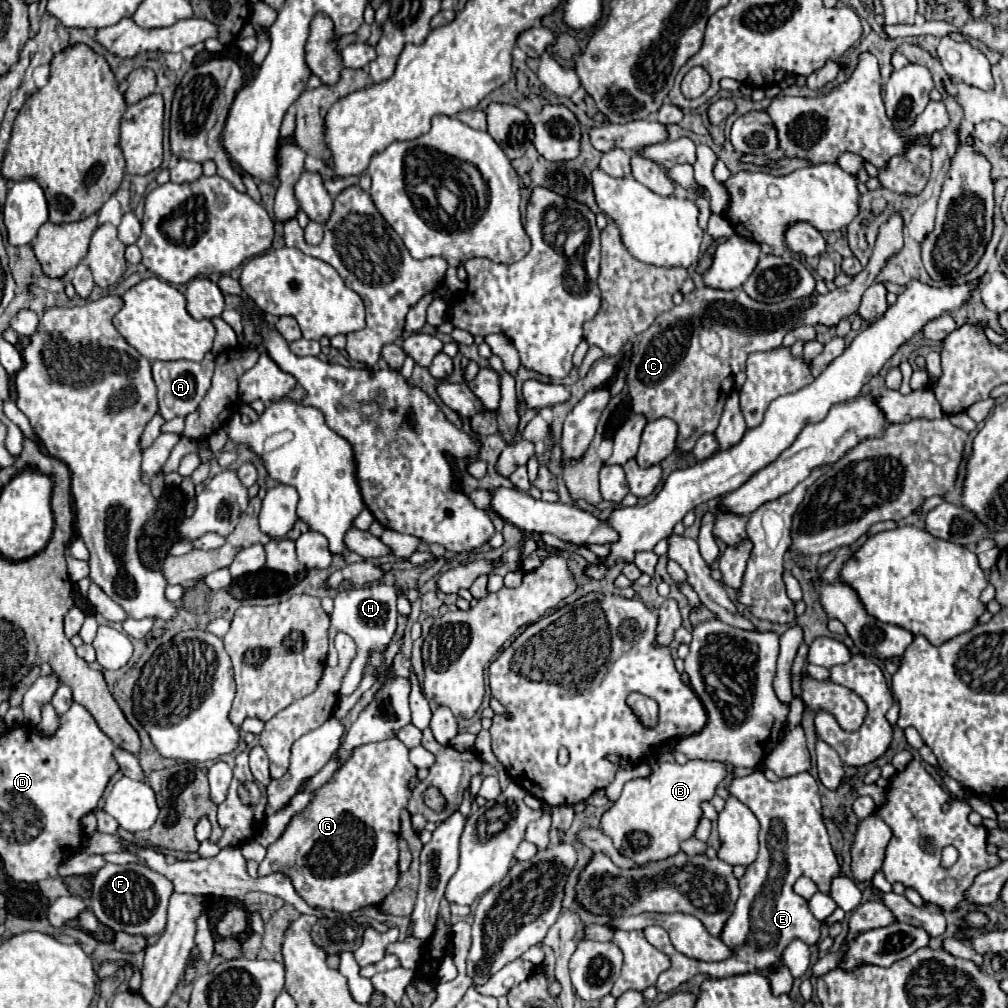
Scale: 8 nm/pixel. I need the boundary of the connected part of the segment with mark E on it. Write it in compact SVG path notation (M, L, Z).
M754 772L744 778L734 778L730 794L744 802L760 822L760 854L754 864L746 868L746 876L740 880L740 898L732 916L728 918L720 940L734 952L724 962L702 962L676 952L660 926L648 926L644 930L646 940L670 958L670 968L658 976L656 988L670 992L696 974L710 978L728 978L734 974L746 974L756 970L772 970L780 964L782 952L792 940L802 940L814 946L820 938L822 922L812 916L806 900L794 894L792 886L800 876L812 878L820 892L828 894L830 880L840 872L838 858L830 846L826 826L822 822L822 804L816 780L808 774L796 774L782 778L780 782L768 782L762 772Z

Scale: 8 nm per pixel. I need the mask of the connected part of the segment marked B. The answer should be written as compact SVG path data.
M690 760L688 764L664 762L646 780L626 782L620 798L602 814L600 830L612 838L616 850L634 860L646 864L674 856L680 850L680 842L690 838L702 816L700 802L710 800L718 782L726 776L726 768L720 762Z

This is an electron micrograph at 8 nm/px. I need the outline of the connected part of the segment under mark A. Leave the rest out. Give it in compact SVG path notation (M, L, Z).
M206 354L202 362L176 360L176 362L152 362L152 376L158 386L158 404L160 416L164 420L172 420L176 416L186 416L194 412L210 388L210 380L214 374L214 356Z

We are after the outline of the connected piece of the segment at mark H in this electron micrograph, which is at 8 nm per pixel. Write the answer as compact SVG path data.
M376 582L372 586L364 586L364 588L352 588L352 590L342 590L338 592L338 596L334 598L334 612L332 612L332 624L330 624L330 652L328 652L328 666L336 666L336 648L334 648L334 638L338 632L348 634L354 644L356 644L356 656L350 662L346 674L344 674L344 682L340 686L340 694L352 694L356 690L356 686L362 680L362 670L364 670L364 662L368 658L368 654L372 650L386 650L388 642L394 636L396 630L396 588L392 584L386 582Z

